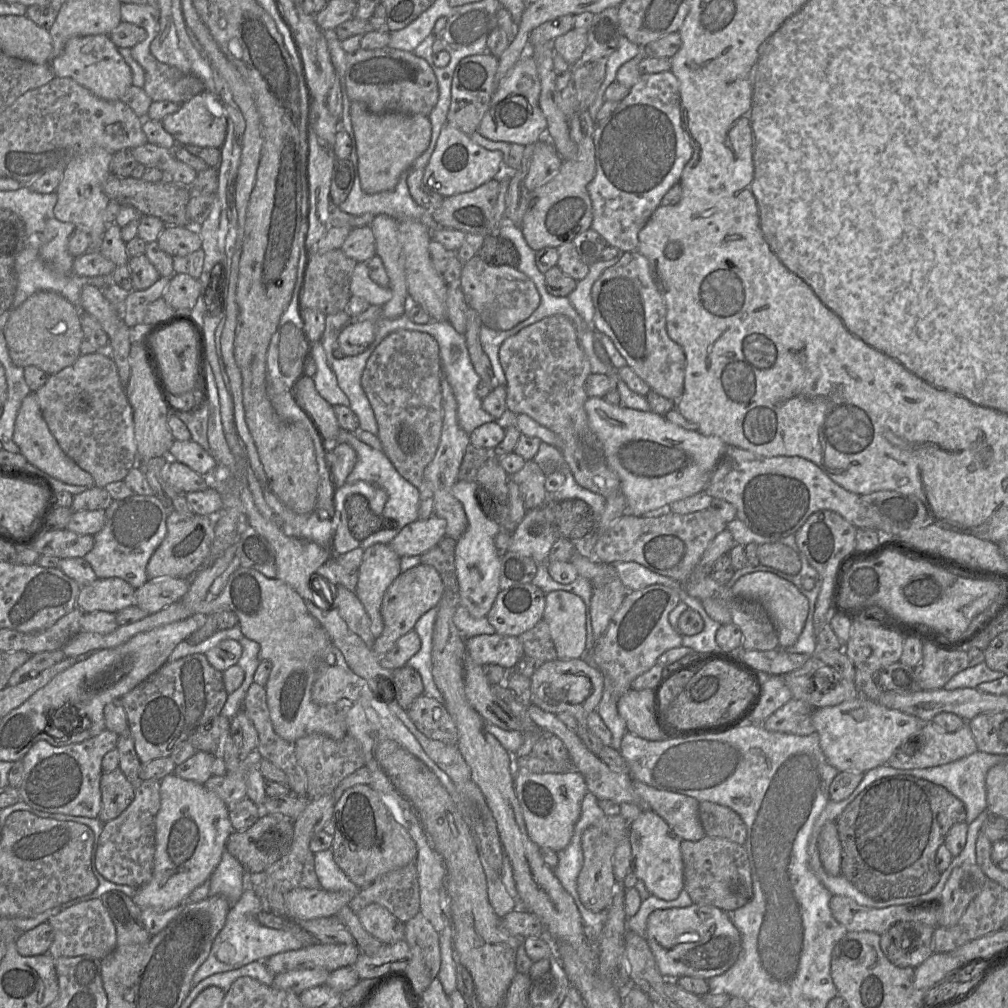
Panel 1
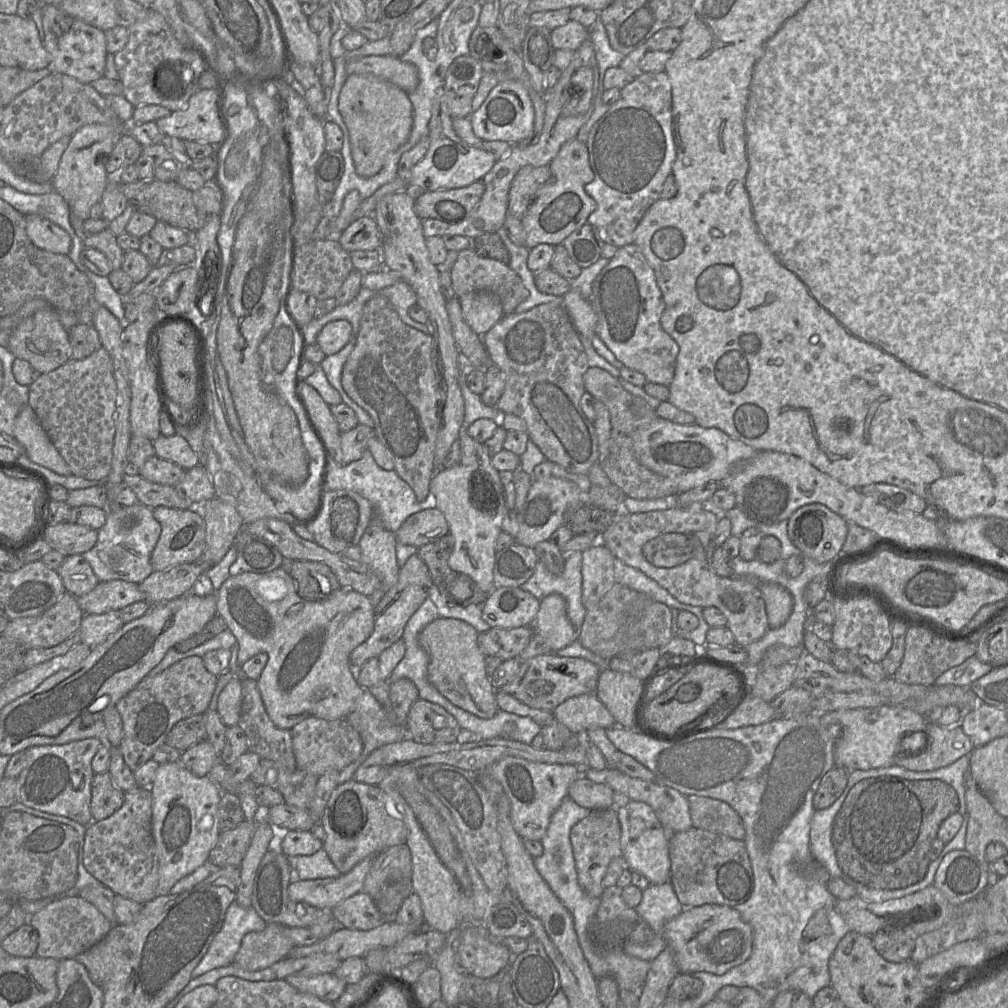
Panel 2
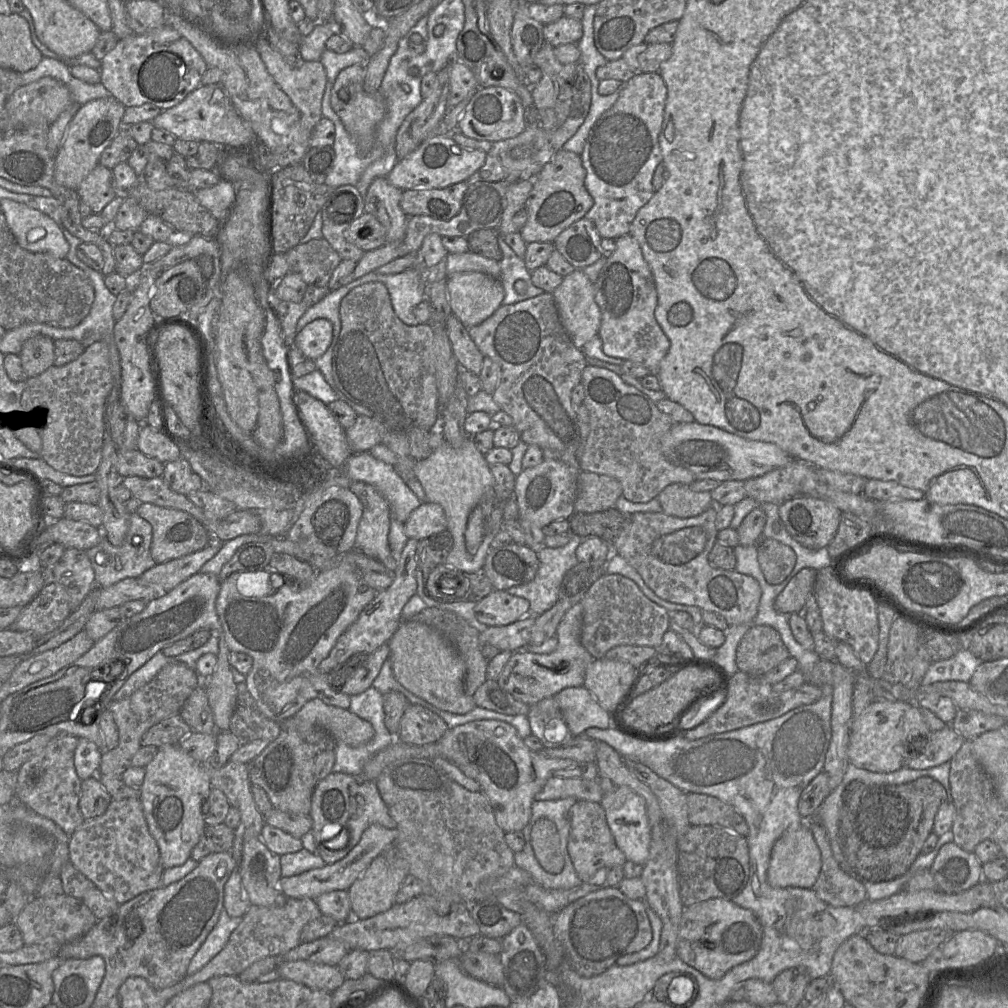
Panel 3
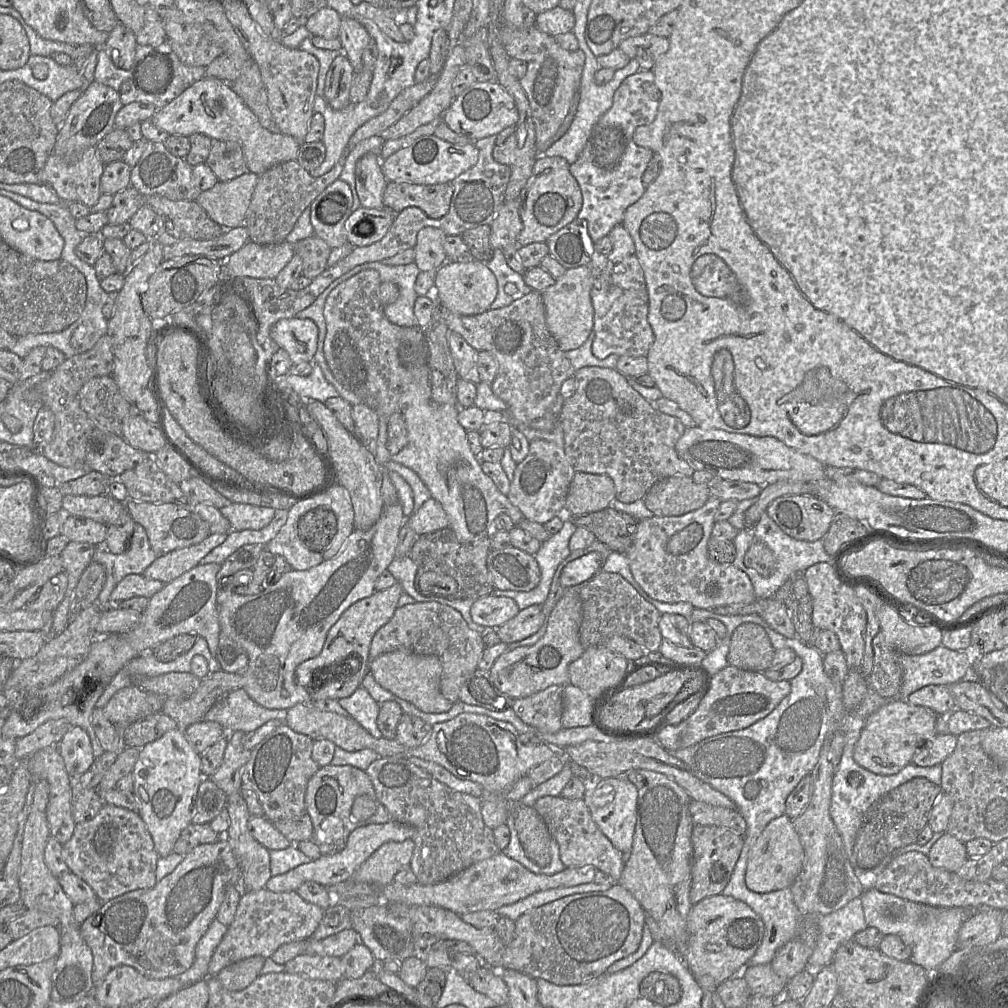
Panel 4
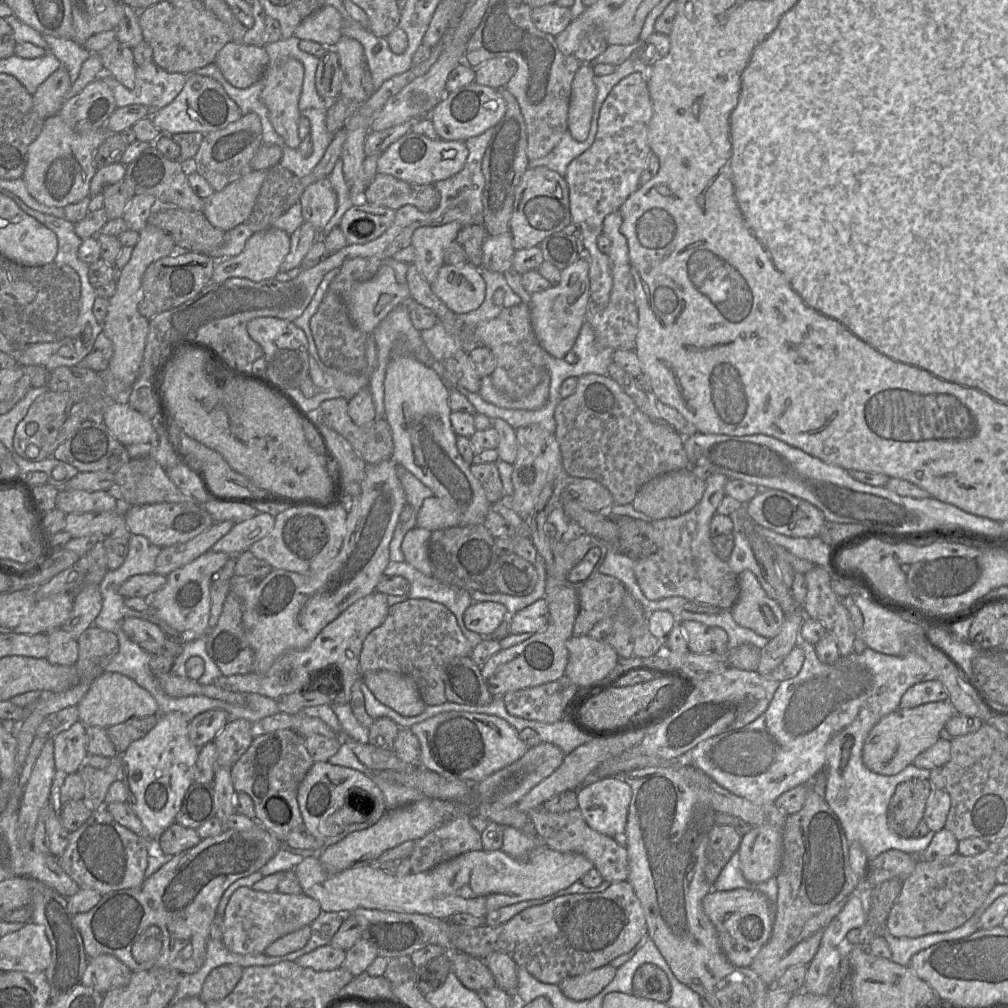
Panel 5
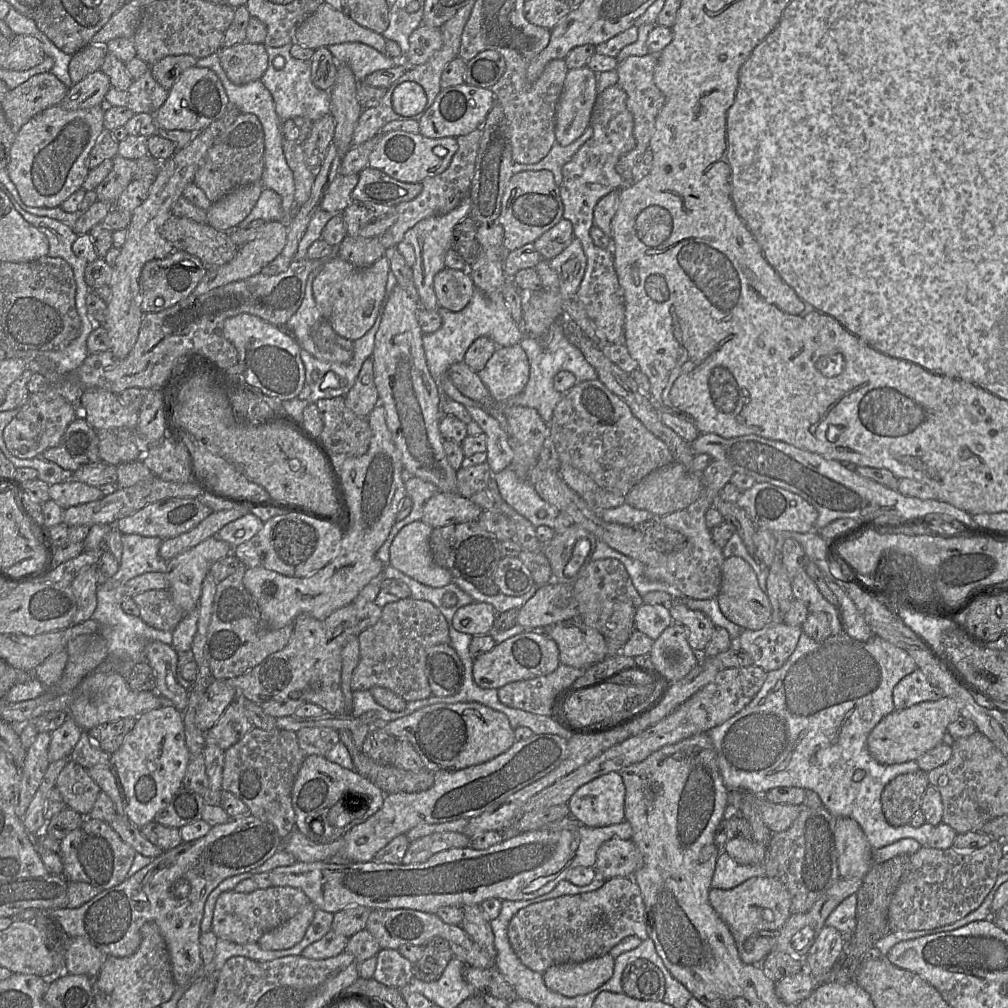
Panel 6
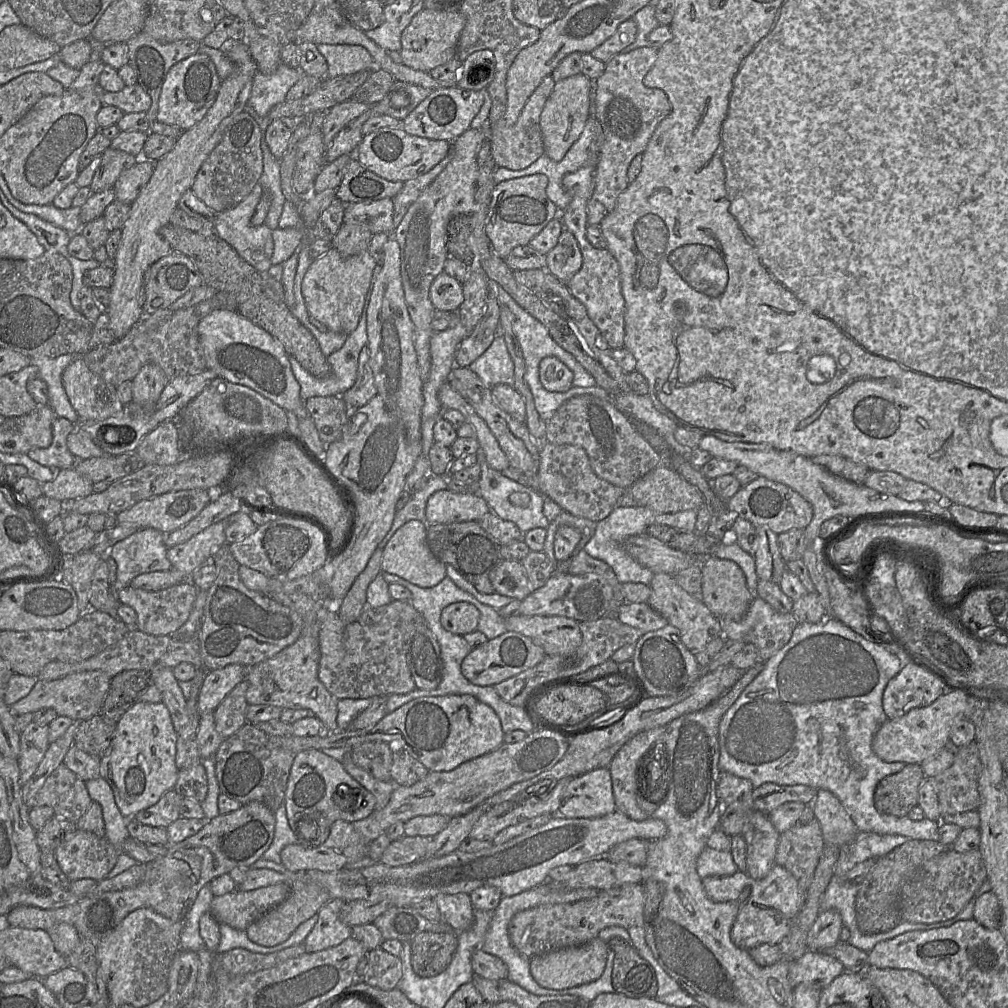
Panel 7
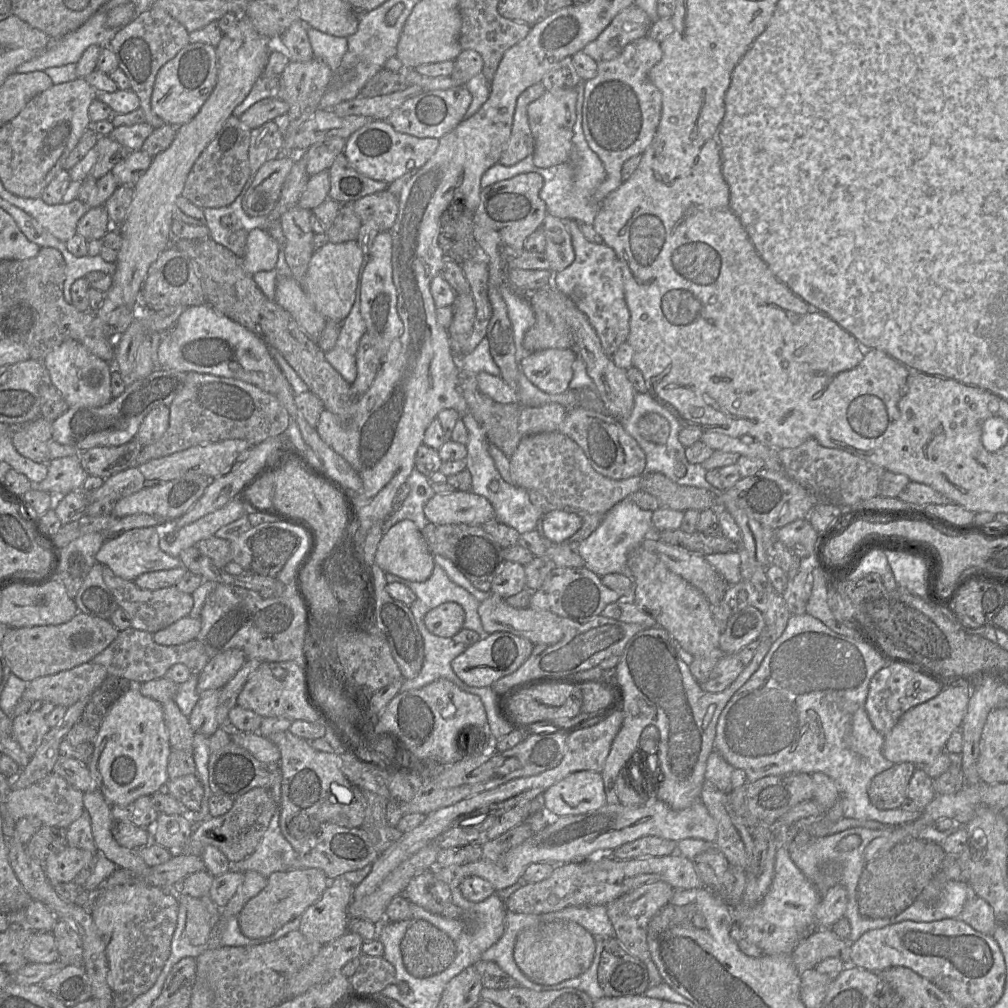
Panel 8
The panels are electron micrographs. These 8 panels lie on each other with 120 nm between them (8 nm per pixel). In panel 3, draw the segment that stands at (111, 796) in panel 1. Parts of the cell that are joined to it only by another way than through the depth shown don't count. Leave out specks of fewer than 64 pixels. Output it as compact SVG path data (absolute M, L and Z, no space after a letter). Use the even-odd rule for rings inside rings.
M97 775L82 780L79 809L84 819L104 814L112 800Z

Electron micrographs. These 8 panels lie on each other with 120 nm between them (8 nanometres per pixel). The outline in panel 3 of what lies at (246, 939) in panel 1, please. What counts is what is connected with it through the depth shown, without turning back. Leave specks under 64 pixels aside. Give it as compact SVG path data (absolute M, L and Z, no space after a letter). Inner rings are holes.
M223 909L217 924L192 958L187 968L187 975L193 975L201 970L225 947L231 933L237 928L241 920L242 917L231 917Z

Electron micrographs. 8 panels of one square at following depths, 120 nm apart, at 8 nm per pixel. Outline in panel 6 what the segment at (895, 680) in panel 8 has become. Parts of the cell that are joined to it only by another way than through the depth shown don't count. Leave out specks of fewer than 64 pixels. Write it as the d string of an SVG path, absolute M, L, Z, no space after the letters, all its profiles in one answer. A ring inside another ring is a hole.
M919 668L903 677L893 689L893 702L896 710L902 710L924 701L936 701L942 697L944 697L943 691L934 686Z

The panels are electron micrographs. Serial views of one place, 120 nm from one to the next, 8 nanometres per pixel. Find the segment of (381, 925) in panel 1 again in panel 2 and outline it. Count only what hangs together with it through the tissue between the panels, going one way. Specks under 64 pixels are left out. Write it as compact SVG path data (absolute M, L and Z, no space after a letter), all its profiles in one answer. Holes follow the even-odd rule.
M361 892L347 898L331 909L340 927L356 930L371 930L394 918L385 918L374 900Z

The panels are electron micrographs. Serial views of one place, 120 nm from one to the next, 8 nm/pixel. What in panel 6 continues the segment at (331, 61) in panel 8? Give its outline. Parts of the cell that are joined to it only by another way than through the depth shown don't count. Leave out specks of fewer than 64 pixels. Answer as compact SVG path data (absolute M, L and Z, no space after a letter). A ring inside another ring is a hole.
M360 42L334 44L327 49L338 65L343 64L351 68L358 82L375 71L390 69L397 65L408 65L404 57L392 58Z

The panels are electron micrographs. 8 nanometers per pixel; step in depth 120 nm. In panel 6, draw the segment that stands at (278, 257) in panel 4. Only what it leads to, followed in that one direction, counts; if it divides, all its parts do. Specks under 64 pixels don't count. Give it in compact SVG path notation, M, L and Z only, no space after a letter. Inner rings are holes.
M265 222L253 236L242 247L238 248L233 260L215 268L209 268L206 275L199 282L191 295L202 295L215 288L224 286L234 281L247 279L261 273L264 266L272 262L281 254L287 242L287 227L281 222Z

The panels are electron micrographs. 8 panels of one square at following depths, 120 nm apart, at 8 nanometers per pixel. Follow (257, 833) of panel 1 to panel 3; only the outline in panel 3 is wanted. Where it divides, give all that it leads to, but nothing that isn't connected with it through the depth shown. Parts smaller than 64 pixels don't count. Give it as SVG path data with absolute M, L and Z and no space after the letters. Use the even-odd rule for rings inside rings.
M224 823L207 825L199 842L191 851L190 858L200 861L211 853L231 852L237 831Z

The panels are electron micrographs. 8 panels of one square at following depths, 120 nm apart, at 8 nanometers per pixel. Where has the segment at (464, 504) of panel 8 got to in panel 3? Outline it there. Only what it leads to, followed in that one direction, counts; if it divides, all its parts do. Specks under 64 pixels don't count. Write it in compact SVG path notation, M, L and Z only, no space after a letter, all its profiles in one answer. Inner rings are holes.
M426 502L412 511L404 522L404 533L408 539L421 541L447 530L447 519L439 504Z

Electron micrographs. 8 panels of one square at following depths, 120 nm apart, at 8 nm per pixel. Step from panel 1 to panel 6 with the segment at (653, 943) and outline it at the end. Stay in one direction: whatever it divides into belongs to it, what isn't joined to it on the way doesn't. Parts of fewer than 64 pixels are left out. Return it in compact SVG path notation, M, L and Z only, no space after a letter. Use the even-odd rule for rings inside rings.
M755 876L731 889L711 888L709 902L728 926L740 959L745 964L760 965L772 951L779 932L790 914L791 898L778 880L768 876Z

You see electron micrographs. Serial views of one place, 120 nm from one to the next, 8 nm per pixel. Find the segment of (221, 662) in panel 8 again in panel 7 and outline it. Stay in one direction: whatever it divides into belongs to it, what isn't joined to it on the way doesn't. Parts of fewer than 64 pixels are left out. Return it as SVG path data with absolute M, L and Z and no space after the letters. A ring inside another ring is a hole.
M230 664L207 672L198 695L200 716L213 713L227 694L245 679L246 670L240 664Z

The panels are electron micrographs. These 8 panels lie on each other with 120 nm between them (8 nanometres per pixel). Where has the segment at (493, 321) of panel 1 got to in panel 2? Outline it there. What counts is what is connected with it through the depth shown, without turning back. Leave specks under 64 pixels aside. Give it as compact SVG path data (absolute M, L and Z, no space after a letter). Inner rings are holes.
M471 249L459 252L458 258L450 272L456 297L471 292L491 292L500 298L504 315L515 313L515 309L529 296L529 291L524 286L521 278L508 265L494 259L479 257Z

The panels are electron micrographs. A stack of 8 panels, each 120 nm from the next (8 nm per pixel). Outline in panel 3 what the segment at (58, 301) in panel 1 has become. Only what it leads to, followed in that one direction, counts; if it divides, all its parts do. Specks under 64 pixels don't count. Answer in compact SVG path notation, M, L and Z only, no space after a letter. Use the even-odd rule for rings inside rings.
M42 335L27 339L19 353L28 378L37 376L54 364L54 340Z

